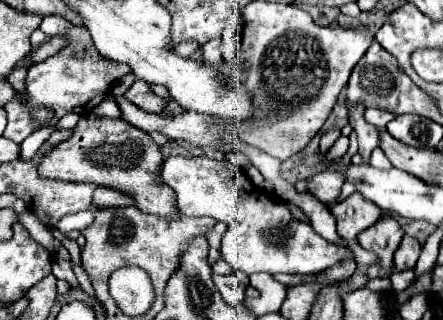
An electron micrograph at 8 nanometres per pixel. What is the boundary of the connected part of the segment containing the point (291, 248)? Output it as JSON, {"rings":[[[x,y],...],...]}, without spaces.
{"rings":[[[169,156],[163,162],[163,180],[175,190],[177,208],[185,216],[211,216],[227,224],[221,254],[231,268],[247,276],[253,272],[321,272],[345,258],[353,258],[347,248],[327,242],[309,224],[293,220],[281,202],[275,202],[275,198],[263,194],[247,178],[245,170],[229,160],[217,162],[207,156]]]}

